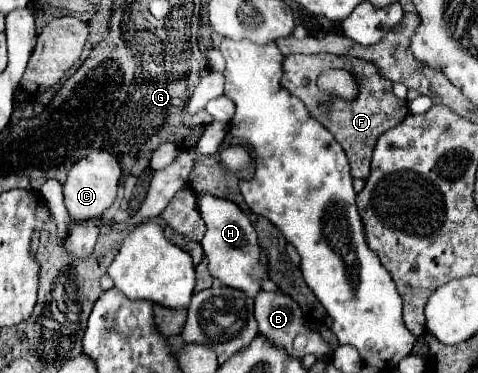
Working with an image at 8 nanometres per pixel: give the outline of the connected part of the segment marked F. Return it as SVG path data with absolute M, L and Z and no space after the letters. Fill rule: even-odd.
M328 53L286 55L284 63L282 63L280 83L286 91L296 95L306 105L310 115L318 123L322 123L334 135L334 139L342 145L342 149L350 161L350 173L356 179L368 177L370 159L372 159L372 151L374 151L378 137L382 133L386 133L388 129L396 127L406 115L410 115L408 103L400 101L392 93L392 81L380 77L378 69L372 63L356 59L356 57L338 57L338 55L328 55ZM328 69L344 69L344 71L352 73L356 83L358 83L358 89L360 89L358 97L352 101L344 101L344 99L322 93L318 87L318 77L320 77L320 73L324 73Z

